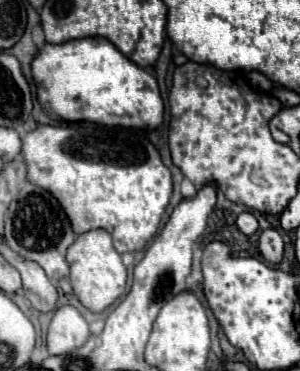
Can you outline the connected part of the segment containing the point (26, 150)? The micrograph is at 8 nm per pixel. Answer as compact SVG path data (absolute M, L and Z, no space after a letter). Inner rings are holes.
M90 122L72 126L38 126L22 136L22 158L28 168L28 180L46 188L66 212L74 234L102 228L112 236L116 252L144 250L148 240L158 232L162 214L172 196L172 176L162 164L158 150L140 130L106 128Z

